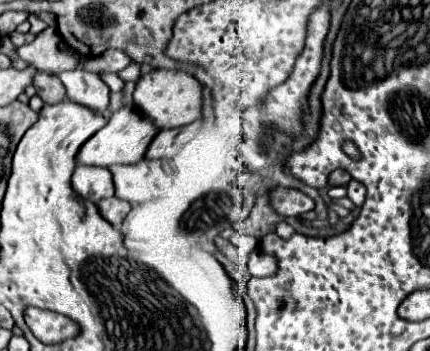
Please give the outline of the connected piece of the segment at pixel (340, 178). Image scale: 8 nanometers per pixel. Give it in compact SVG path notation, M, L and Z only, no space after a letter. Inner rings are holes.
M334 170L334 172L330 174L328 186L346 186L350 180L352 180L352 176L350 176L346 170Z

